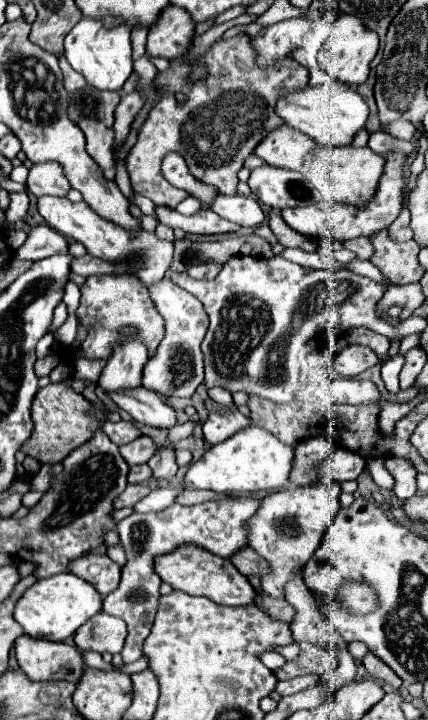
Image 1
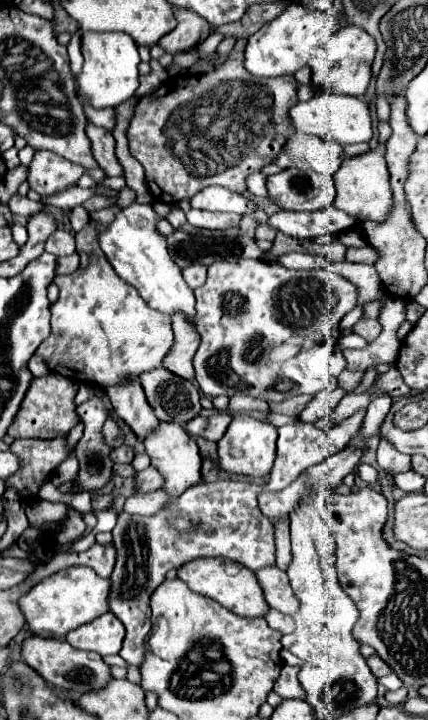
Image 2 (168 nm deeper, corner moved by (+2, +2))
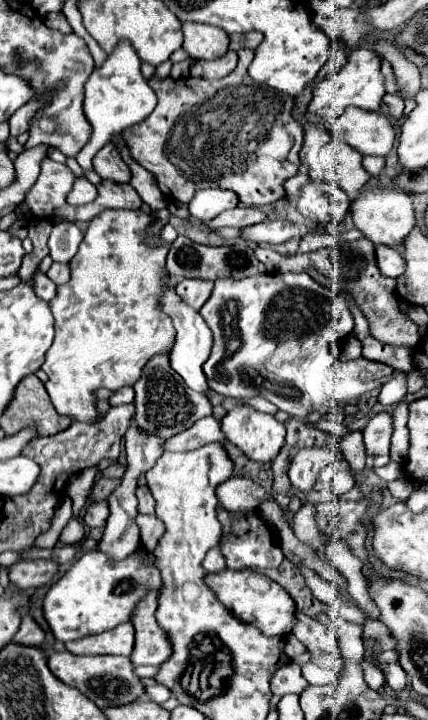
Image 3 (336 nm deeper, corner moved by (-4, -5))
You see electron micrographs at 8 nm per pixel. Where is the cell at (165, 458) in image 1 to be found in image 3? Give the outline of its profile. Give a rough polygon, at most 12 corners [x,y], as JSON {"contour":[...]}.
{"contour":[[147,485],[137,487],[139,513],[153,515],[153,495]]}

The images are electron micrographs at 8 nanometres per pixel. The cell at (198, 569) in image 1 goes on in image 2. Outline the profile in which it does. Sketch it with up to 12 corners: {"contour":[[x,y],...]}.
{"contour":[[223,558],[179,568],[193,592],[243,618],[269,612],[255,572]]}

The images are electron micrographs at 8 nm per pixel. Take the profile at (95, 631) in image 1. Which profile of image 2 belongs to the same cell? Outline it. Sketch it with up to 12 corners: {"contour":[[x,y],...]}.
{"contour":[[107,612],[65,640],[101,656],[117,654],[123,624]]}

